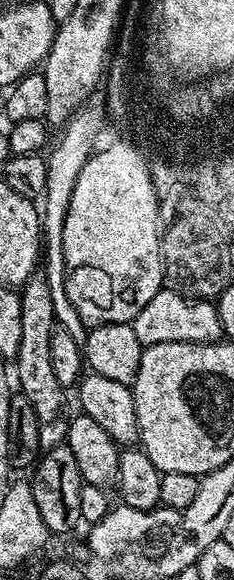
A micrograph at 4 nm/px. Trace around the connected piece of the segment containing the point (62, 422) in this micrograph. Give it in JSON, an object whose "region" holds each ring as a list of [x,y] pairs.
{"region":[[[35,274],[21,289],[22,305],[20,306],[20,327],[23,328],[20,334],[20,350],[16,357],[18,364],[18,380],[16,376],[17,387],[32,402],[32,410],[36,410],[36,422],[40,422],[40,446],[43,450],[54,448],[58,444],[66,443],[68,426],[71,417],[66,416],[66,392],[62,381],[56,378],[56,373],[52,371],[52,357],[50,351],[50,332],[55,328],[56,321],[54,318],[52,298],[49,296],[48,282],[41,275]]]}

